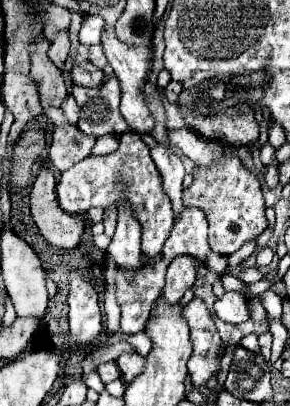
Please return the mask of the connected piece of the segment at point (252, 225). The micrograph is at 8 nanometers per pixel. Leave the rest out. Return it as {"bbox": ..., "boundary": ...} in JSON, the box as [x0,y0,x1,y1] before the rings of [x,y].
{"bbox":[183,153,267,255],"boundary":[[[225,153],[207,167],[195,165],[193,183],[183,191],[183,205],[205,211],[209,221],[209,245],[219,255],[235,253],[245,241],[259,237],[267,227],[261,183],[233,153]]]}

